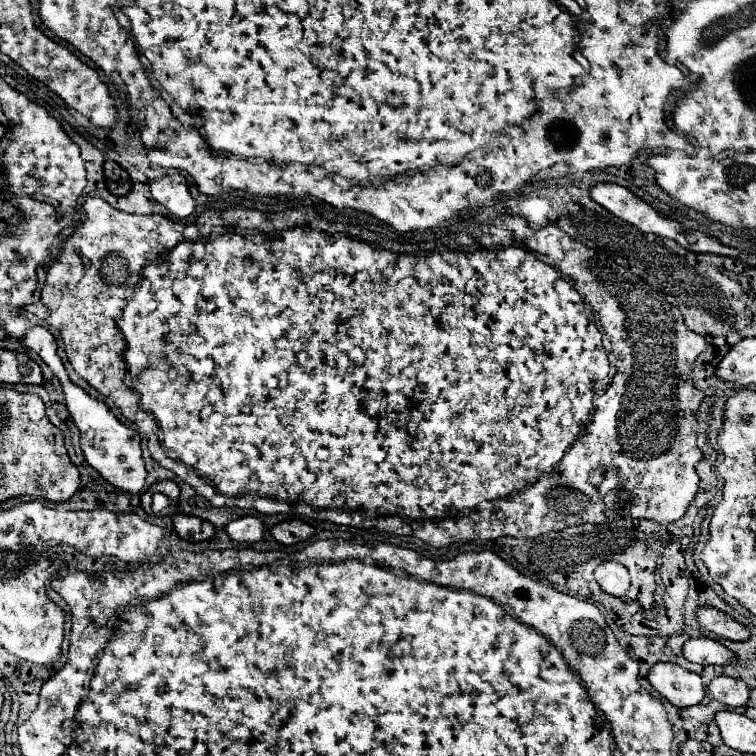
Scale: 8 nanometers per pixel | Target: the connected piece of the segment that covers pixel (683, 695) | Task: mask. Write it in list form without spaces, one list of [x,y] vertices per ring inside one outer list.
[[[668,662],[654,664],[648,672],[648,682],[676,708],[694,706],[706,694],[702,678],[694,672],[680,668],[678,664],[668,664]]]

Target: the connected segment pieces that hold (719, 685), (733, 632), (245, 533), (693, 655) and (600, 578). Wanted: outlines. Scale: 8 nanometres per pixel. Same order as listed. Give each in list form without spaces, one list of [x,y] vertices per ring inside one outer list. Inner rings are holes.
[[[716,676],[710,686],[708,692],[722,704],[730,706],[730,708],[738,708],[744,706],[750,698],[750,688],[746,686],[744,680],[740,678],[730,678],[730,676]]]
[[[698,606],[694,616],[696,616],[700,628],[714,634],[714,636],[728,638],[734,642],[742,642],[750,636],[750,632],[742,624],[738,624],[734,618],[730,618],[728,614],[720,612],[712,606]]]
[[[242,516],[226,526],[226,532],[236,542],[258,542],[264,534],[264,526],[256,516]]]
[[[694,638],[688,640],[682,648],[682,654],[688,662],[696,664],[728,664],[734,662],[736,656],[726,646],[712,638]]]
[[[602,562],[594,570],[594,576],[600,588],[612,596],[624,596],[624,592],[630,588],[628,570],[618,562]]]

